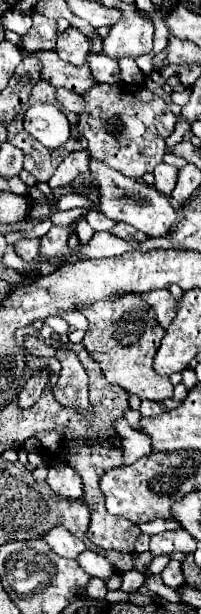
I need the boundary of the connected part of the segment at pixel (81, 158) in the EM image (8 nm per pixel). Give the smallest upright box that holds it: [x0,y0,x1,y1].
[48,151,88,189]

